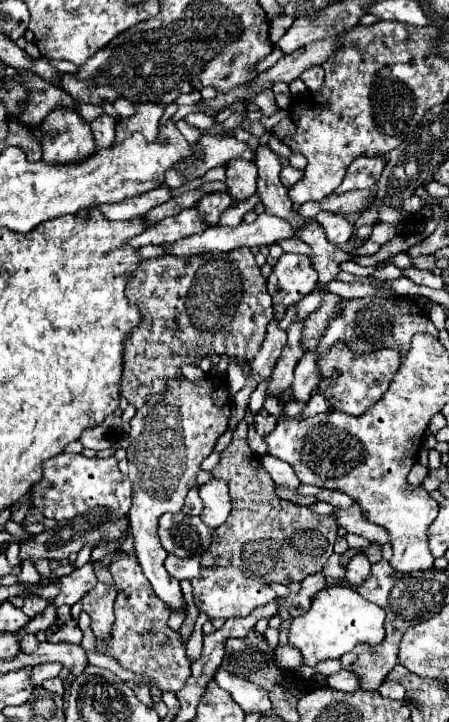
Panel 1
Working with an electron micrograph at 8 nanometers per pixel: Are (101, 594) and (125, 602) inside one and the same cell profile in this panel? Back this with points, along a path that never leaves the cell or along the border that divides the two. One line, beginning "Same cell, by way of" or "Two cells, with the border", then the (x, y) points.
Two cells, with the border (96, 646), (103, 642), (108, 642), (112, 638), (114, 626), (113, 610), (117, 597), (117, 589), (114, 583)

